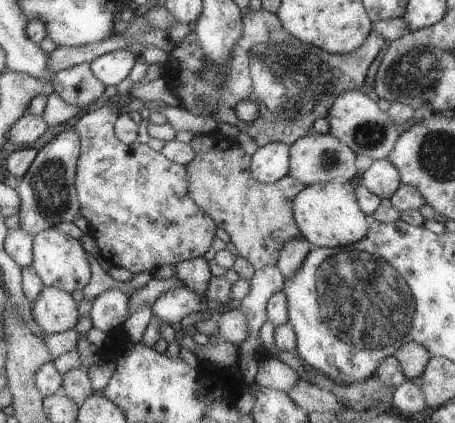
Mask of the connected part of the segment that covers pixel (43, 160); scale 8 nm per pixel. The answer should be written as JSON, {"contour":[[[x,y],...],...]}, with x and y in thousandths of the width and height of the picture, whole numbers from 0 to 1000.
{"contour":[[[141,310],[84,355],[84,366],[62,409],[37,430],[35,454],[44,466],[44,541],[79,558],[101,541],[121,539],[141,525],[163,525],[174,511],[174,473],[165,442],[167,385],[176,371],[176,324],[163,310]]]}

